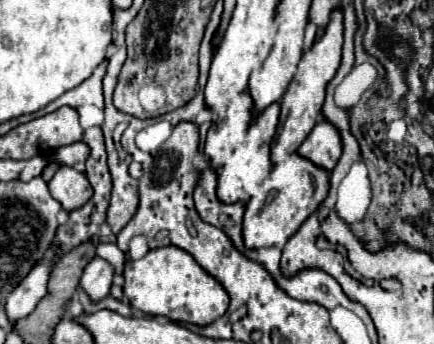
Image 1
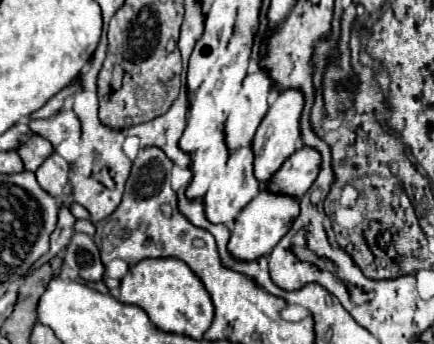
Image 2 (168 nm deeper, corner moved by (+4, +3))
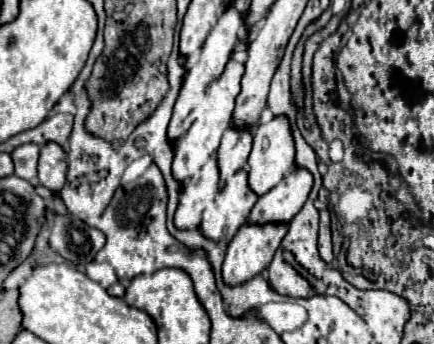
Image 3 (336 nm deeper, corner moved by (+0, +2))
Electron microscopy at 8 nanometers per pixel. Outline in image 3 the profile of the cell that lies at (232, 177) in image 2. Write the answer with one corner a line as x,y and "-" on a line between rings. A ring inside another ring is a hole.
237,170
229,182
221,186
213,204
207,208
201,220
201,230
207,238
217,240
221,246
229,244
235,232
247,222
257,194
249,188
247,170

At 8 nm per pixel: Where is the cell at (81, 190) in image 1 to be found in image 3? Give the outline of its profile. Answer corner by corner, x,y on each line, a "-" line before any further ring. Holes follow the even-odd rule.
55,142
45,144
41,148
41,156
39,156
37,182
53,192
59,192
67,182
65,174
67,174
67,162
65,162
63,148

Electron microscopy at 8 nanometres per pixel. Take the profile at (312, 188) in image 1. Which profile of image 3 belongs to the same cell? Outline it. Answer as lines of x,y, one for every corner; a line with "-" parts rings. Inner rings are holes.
267,222
267,224
243,224
237,234
233,236
233,240
227,246
225,252
225,262
223,262
223,278
227,284
239,284
245,282
247,278
253,278
255,274
263,272
269,264
271,258
275,254
275,250
279,248
283,236
287,234
289,224
285,222

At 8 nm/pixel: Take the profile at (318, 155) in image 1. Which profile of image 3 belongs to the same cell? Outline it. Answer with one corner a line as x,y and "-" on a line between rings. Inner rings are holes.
295,168
281,184
259,196
251,210
249,220
257,224
265,222
289,222
305,204
313,186
313,176
307,168

